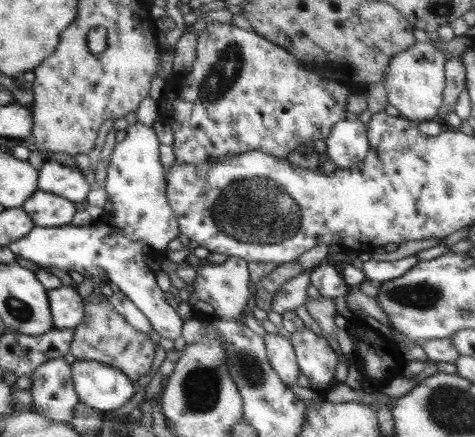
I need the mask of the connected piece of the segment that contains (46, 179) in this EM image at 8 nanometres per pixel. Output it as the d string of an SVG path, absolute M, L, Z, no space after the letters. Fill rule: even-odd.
M54 160L45 161L39 171L39 189L55 193L73 202L84 201L93 185L86 182L84 172Z

